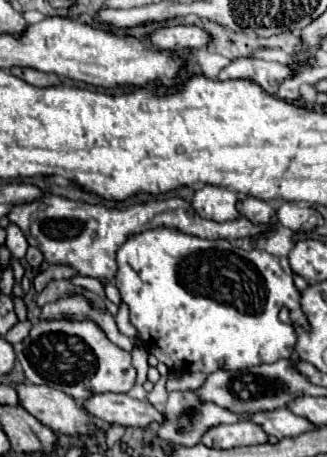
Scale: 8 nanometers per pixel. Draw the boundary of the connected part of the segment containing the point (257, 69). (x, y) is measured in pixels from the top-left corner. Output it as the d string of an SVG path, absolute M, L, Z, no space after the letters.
M236 58L232 60L230 66L226 66L218 80L236 80L236 78L252 78L258 84L262 84L262 88L266 92L270 92L272 96L278 92L278 84L282 80L286 80L288 76L292 76L292 70L286 64L280 62L268 62L268 60L260 60L260 58Z

